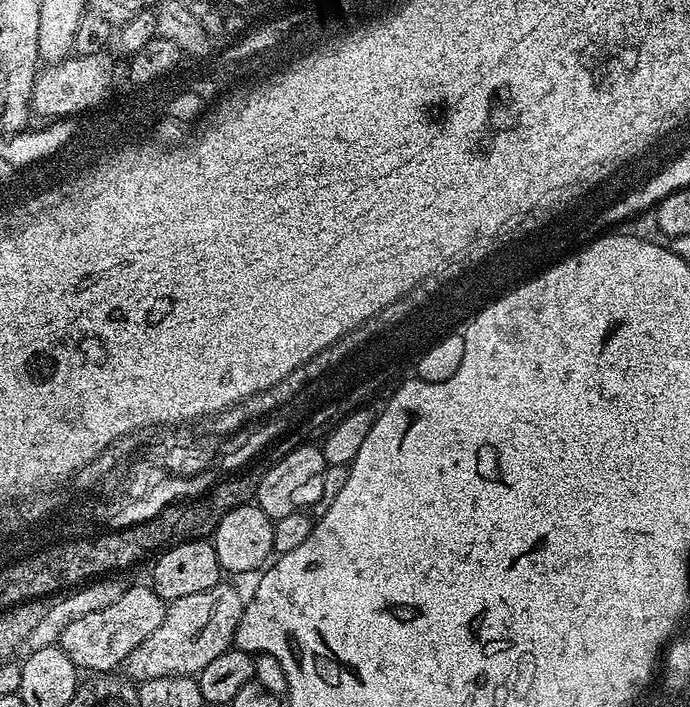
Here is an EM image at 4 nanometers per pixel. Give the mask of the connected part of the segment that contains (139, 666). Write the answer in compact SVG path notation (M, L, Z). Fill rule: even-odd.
M227 582L202 590L202 594L190 594L190 598L171 601L162 626L124 659L123 675L133 682L167 676L195 677L207 664L214 662L218 654L233 647L240 620L245 616L245 605L245 597L240 597L239 590L231 588Z

